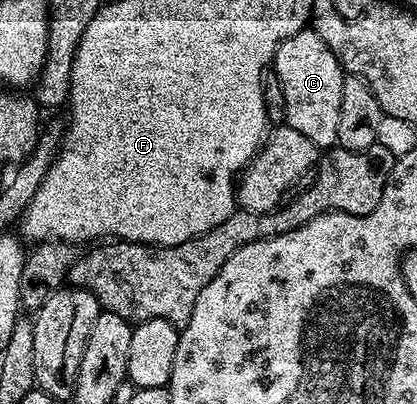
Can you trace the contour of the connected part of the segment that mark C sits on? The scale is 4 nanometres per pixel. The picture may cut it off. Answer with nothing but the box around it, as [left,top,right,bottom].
[272,28,344,150]

